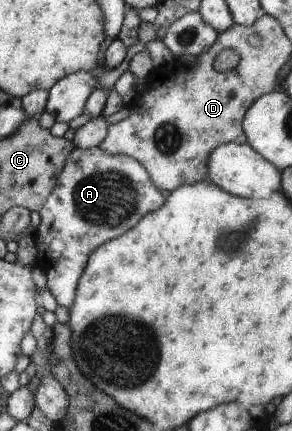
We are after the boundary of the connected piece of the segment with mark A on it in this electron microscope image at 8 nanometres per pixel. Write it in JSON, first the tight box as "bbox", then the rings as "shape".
{"bbox":[33,147,165,308],"shape":[[[91,147],[76,150],[68,156],[64,170],[60,172],[55,190],[38,211],[40,223],[33,235],[38,250],[35,266],[41,268],[47,277],[47,286],[55,297],[58,306],[71,308],[76,300],[81,275],[88,266],[88,258],[101,244],[125,234],[133,228],[147,212],[153,212],[164,206],[165,198],[159,192],[155,182],[151,182],[149,171],[132,156],[108,153],[102,148]]]}

